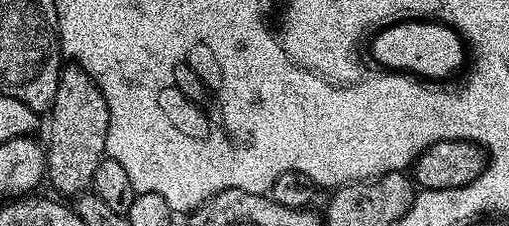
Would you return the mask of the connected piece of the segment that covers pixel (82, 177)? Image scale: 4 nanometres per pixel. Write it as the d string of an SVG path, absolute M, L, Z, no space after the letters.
M71 63L60 72L55 102L53 102L49 110L49 118L50 117L51 142L48 140L45 145L47 161L53 161L53 165L61 165L61 175L67 175L67 181L83 183L83 190L90 190L93 175L107 152L109 107L107 106L105 95L97 87L95 80L93 80L81 66Z

